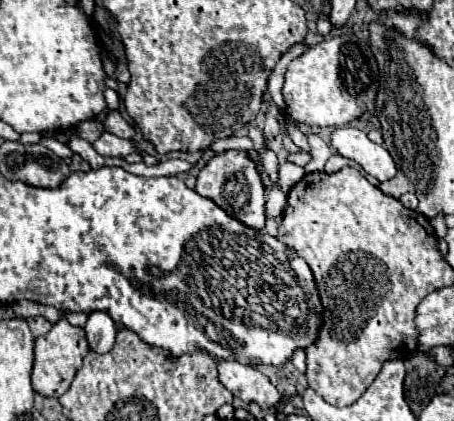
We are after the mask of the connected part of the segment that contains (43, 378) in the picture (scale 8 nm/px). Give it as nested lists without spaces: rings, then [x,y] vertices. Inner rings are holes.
[[[65,319],[57,321],[47,335],[37,337],[35,339],[35,361],[33,361],[33,371],[31,371],[31,385],[35,393],[43,397],[55,397],[55,399],[61,397],[69,389],[87,351],[89,351],[89,345],[87,345],[85,331],[81,327],[69,325]]]

